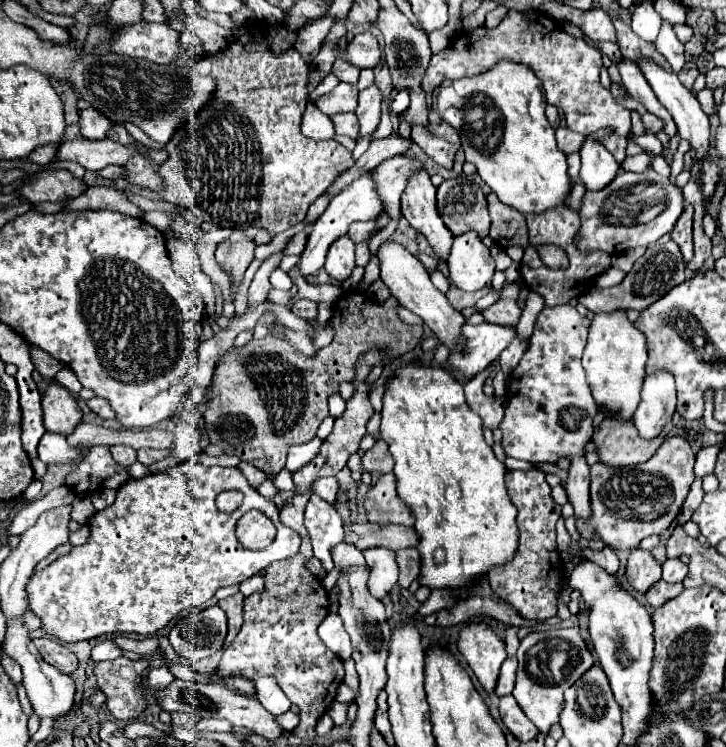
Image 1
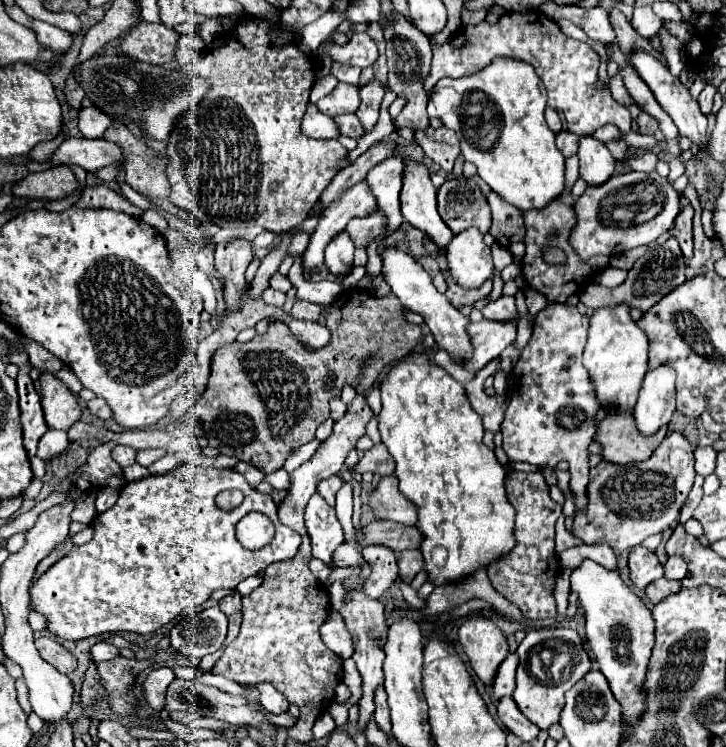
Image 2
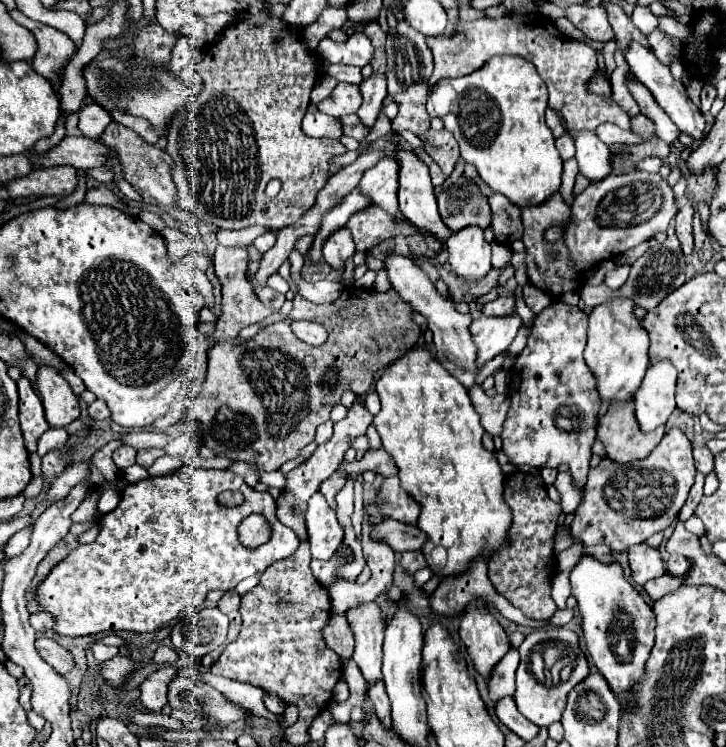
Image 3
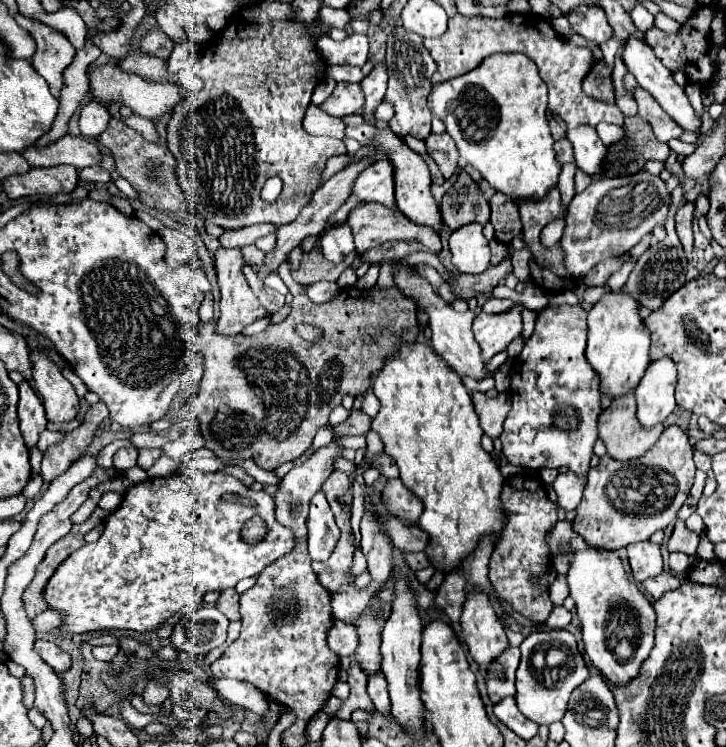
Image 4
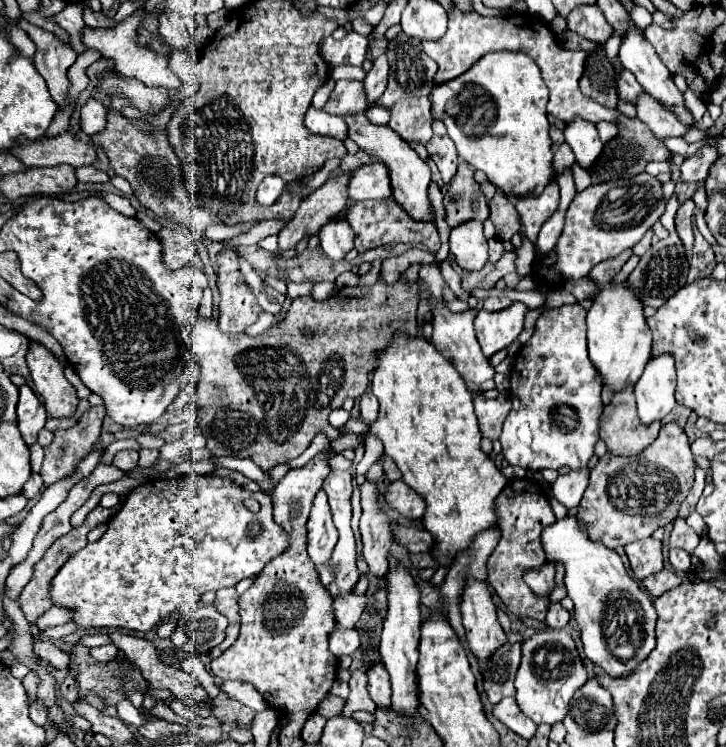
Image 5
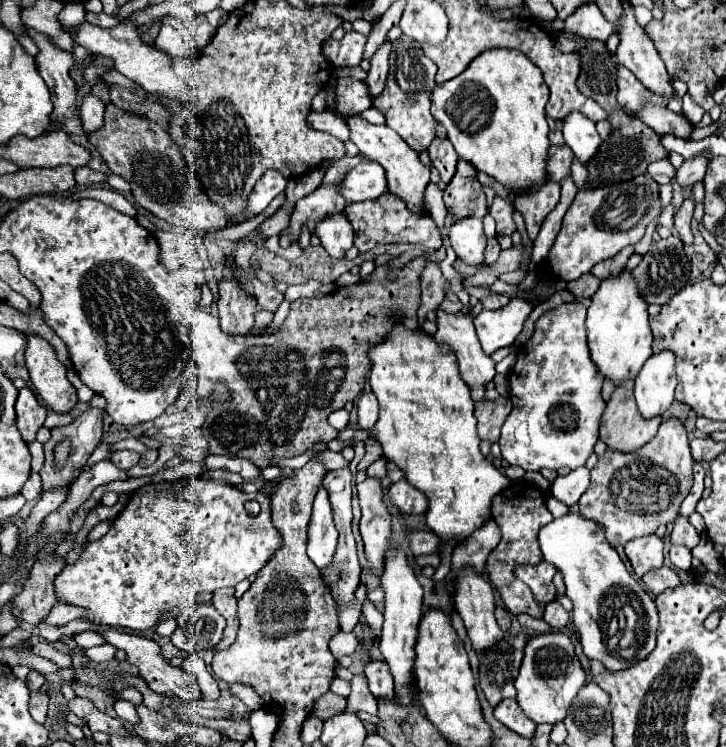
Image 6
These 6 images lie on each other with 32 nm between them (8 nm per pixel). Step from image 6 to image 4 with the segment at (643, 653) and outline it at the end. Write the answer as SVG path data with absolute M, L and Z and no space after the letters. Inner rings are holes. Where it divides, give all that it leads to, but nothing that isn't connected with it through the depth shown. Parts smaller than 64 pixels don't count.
M570 520L556 522L556 526L546 534L546 542L548 542L550 558L566 556L570 562L566 582L570 588L570 596L576 602L576 616L580 620L584 650L586 650L588 658L610 682L626 684L628 680L632 680L638 674L640 664L648 658L650 650L655 645L656 614L654 614L650 600L644 596L644 592L640 592L638 584L626 576L626 570L624 570L618 554L612 550L606 550L606 548L600 548L600 546L588 544L584 538L580 538L580 534L576 536L574 522L570 522ZM618 602L626 602L630 606L630 610L638 616L640 644L628 660L618 660L612 654L612 650L608 648L608 642L606 642L606 634L604 634L604 628L608 626L608 618L610 618L608 610Z

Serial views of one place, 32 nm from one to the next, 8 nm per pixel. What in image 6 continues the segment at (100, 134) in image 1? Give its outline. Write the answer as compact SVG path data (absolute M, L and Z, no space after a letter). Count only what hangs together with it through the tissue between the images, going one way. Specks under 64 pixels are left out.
M92 92L84 96L80 106L80 116L84 122L84 130L88 134L98 130L104 124L104 112L106 112L106 104L98 96L94 96Z

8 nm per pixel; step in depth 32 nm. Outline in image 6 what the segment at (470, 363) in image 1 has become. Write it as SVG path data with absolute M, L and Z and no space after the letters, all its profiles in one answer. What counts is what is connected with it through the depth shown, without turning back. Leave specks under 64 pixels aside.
M512 298L500 310L482 310L474 318L474 326L484 352L492 354L498 348L514 344L532 310L534 304L524 298Z

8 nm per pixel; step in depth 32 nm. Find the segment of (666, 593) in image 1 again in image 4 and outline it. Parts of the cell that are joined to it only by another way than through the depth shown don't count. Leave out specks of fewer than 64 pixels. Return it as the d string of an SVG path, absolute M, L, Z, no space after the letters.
M664 570L662 574L658 574L656 578L648 578L648 580L642 582L644 590L646 590L654 600L658 600L664 592L678 588L680 584L682 584L680 578L676 578L676 576L674 576L672 572L668 572L668 570Z

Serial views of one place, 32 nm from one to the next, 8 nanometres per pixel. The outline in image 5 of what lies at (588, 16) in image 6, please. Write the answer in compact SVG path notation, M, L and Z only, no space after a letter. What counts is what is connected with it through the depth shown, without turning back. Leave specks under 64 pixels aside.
M584 4L572 10L566 18L568 30L580 34L586 40L604 44L612 36L612 26L606 22L602 10L596 4Z

